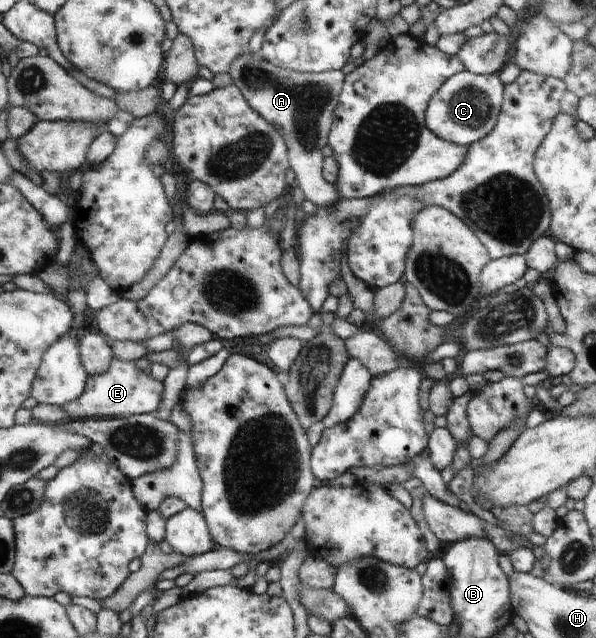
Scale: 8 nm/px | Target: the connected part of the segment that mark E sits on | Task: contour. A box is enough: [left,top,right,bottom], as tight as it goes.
[60,357,164,420]

